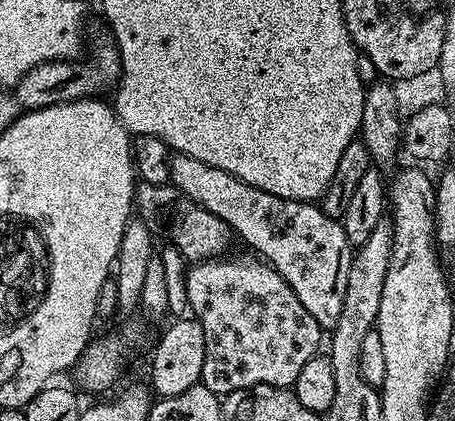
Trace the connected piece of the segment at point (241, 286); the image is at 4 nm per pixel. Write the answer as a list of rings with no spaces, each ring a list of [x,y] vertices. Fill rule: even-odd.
[[[216,258],[195,262],[186,269],[186,303],[191,304],[194,319],[199,321],[205,334],[205,362],[201,366],[199,379],[202,384],[220,398],[232,392],[244,393],[248,388],[267,384],[271,388],[290,389],[297,374],[301,374],[305,362],[309,362],[320,351],[319,339],[324,339],[324,329],[301,306],[297,294],[279,277],[278,272],[266,263],[249,264],[241,260]]]

